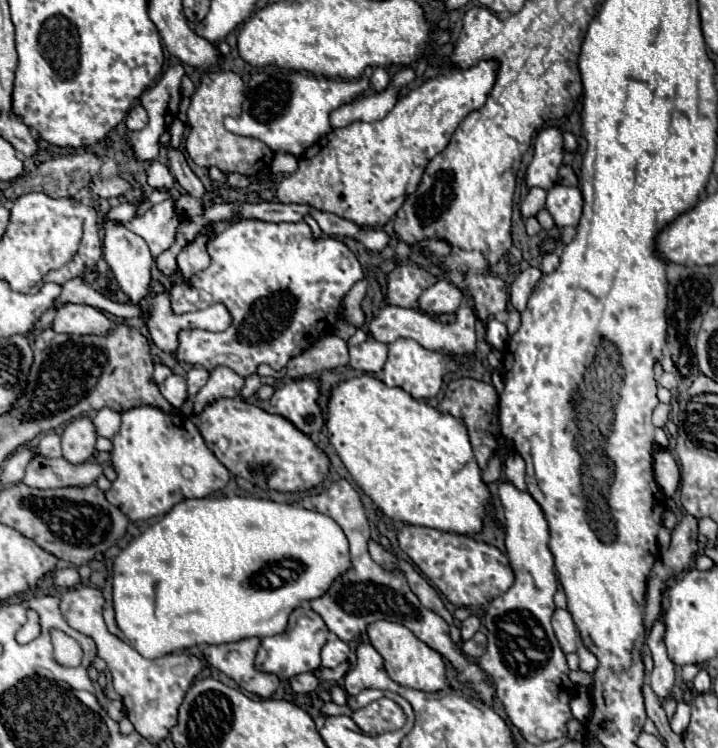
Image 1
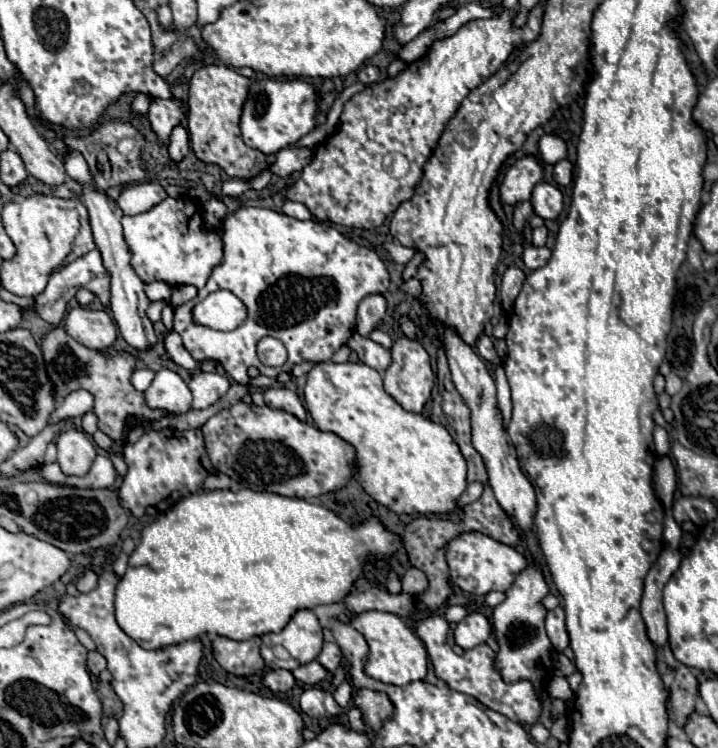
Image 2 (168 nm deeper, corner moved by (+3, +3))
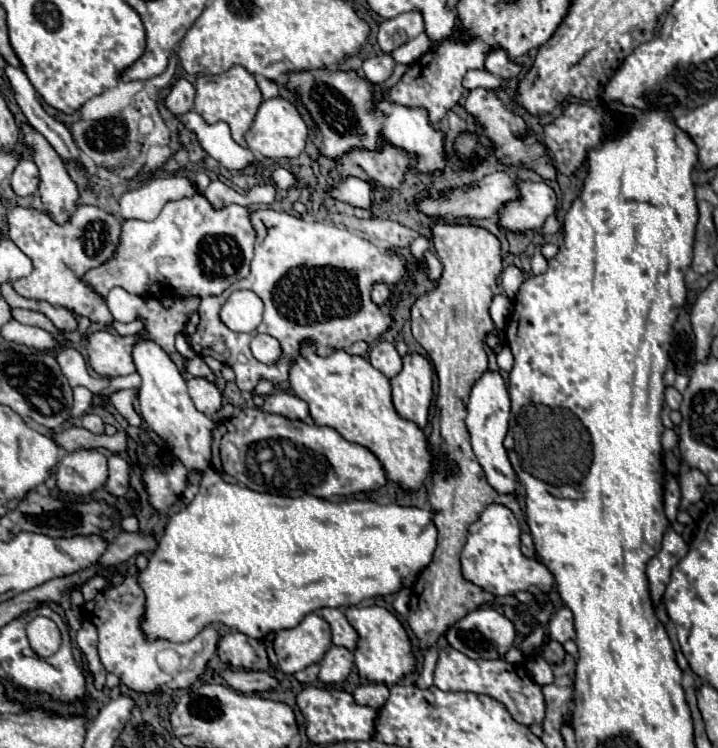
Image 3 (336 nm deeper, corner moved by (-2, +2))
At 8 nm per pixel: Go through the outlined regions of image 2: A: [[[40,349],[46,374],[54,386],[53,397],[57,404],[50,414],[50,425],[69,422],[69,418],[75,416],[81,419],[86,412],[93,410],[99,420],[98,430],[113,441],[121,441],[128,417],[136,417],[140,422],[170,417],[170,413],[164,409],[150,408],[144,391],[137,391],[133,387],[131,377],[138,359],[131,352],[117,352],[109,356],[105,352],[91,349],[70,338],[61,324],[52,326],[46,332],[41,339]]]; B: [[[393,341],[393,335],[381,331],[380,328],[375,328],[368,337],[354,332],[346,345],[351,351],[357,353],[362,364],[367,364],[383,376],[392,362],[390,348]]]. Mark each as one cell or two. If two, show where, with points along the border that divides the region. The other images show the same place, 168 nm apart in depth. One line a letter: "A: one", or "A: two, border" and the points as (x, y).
A: two, border (57, 404), (73, 390), (85, 389), (92, 396), (93, 409)
B: two, border (368, 336), (378, 343), (389, 350)

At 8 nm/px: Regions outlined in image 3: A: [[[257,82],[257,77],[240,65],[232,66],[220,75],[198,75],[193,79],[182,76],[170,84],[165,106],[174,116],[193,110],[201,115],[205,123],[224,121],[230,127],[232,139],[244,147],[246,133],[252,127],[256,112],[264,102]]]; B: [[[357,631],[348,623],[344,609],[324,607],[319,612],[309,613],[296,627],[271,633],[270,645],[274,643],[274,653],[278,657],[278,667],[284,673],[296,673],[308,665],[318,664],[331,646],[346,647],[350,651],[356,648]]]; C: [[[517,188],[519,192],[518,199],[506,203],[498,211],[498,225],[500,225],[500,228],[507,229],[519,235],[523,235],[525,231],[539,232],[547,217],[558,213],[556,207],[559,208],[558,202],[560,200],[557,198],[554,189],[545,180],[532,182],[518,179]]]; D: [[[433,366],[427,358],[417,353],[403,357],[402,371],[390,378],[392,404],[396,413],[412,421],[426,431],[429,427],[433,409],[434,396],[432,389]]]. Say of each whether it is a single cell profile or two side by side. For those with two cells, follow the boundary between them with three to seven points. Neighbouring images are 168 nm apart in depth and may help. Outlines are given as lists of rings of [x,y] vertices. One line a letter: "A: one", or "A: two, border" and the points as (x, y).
A: two, border (192, 79), (191, 81), (195, 89), (193, 109)
B: two, border (319, 612), (328, 623), (333, 644)
C: one
D: one

